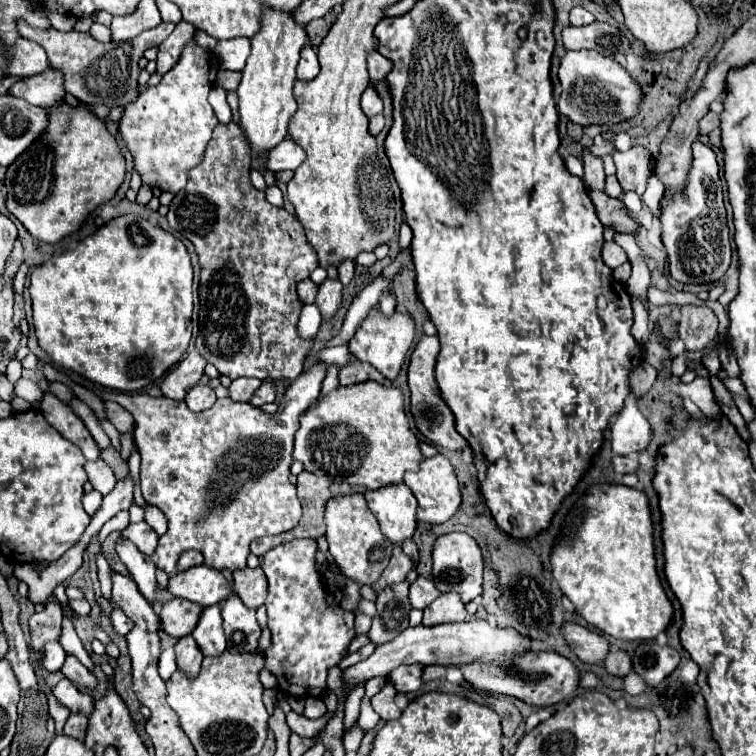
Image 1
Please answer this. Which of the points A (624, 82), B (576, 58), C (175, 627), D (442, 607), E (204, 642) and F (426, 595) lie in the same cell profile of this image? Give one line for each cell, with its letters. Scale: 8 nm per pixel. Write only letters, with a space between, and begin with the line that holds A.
A B
C
D
E
F

